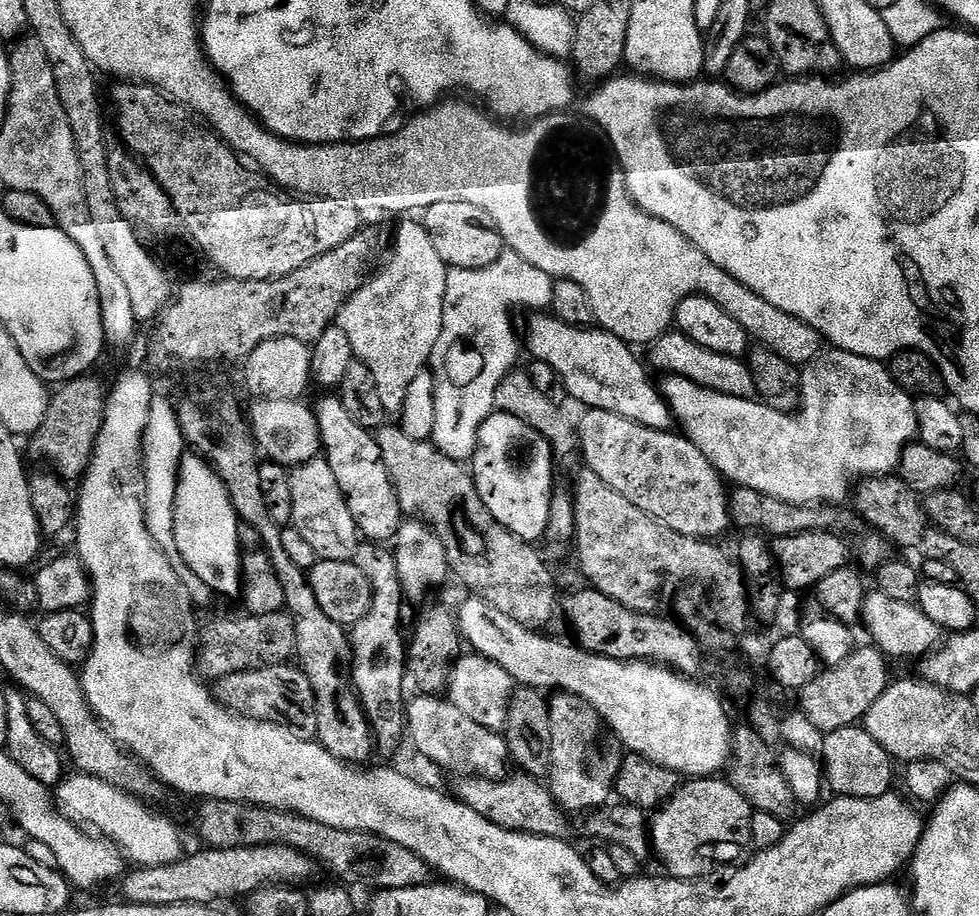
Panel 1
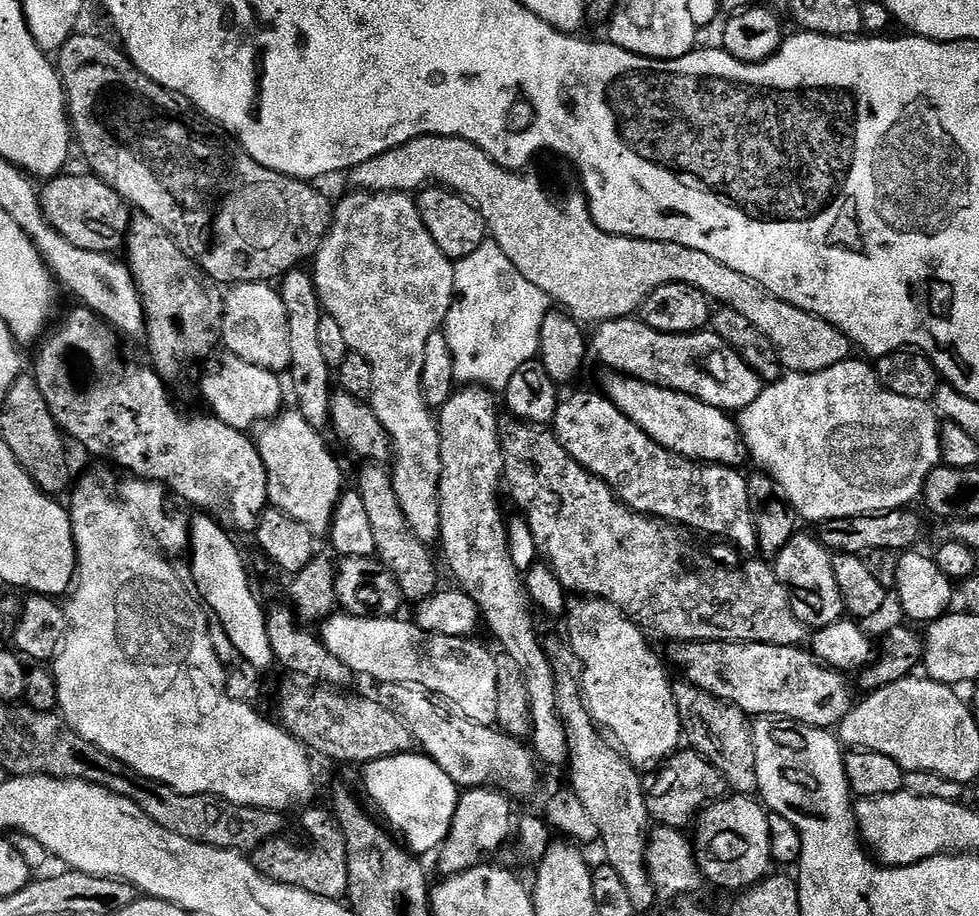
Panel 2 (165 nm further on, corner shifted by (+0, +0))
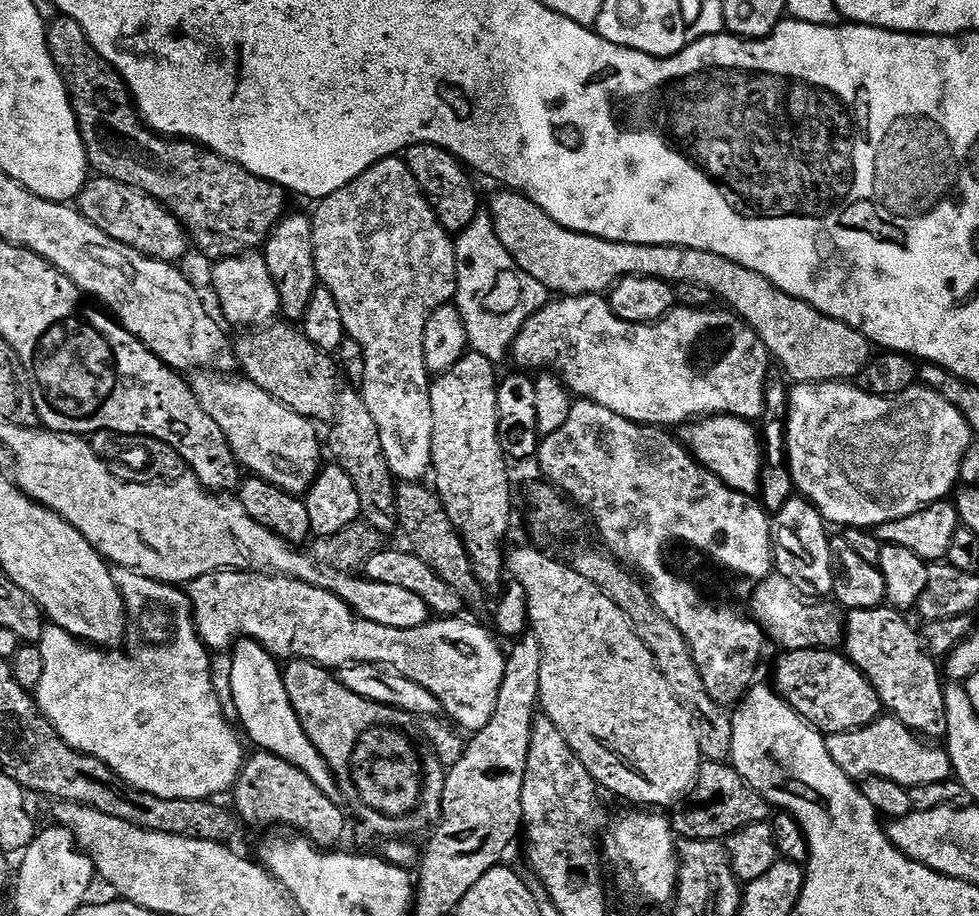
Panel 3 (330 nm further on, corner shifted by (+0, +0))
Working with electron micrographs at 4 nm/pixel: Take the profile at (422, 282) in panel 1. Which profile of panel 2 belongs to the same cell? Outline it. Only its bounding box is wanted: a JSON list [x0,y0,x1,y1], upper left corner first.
[311,190,454,542]

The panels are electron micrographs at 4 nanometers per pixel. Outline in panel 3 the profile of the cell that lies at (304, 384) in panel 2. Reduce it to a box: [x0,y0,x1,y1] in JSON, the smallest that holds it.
[262,212,318,322]

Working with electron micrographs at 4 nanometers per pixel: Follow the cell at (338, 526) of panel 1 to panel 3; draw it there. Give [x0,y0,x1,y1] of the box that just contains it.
[191,370,322,497]

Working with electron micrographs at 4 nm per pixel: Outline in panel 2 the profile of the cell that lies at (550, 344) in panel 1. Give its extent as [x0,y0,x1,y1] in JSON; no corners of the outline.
[603,371,746,468]

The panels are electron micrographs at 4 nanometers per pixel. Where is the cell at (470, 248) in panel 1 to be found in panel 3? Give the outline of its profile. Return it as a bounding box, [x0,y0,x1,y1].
[402,144,481,234]

